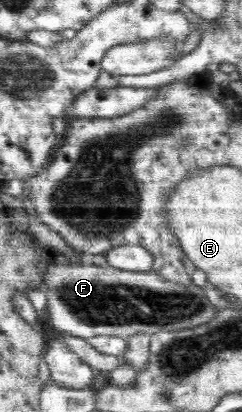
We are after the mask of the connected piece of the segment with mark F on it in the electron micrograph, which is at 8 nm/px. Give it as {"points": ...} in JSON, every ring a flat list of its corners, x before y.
{"points":[[88,262,74,265,50,264,42,274,42,281,48,285,47,308,53,328,58,333,91,339,96,336,119,336,128,338,136,333,152,335,158,331,179,331,206,324,218,312,210,303,204,287,190,284,174,284,166,282,152,270,148,272,132,272,120,270,112,266,100,267]]}

